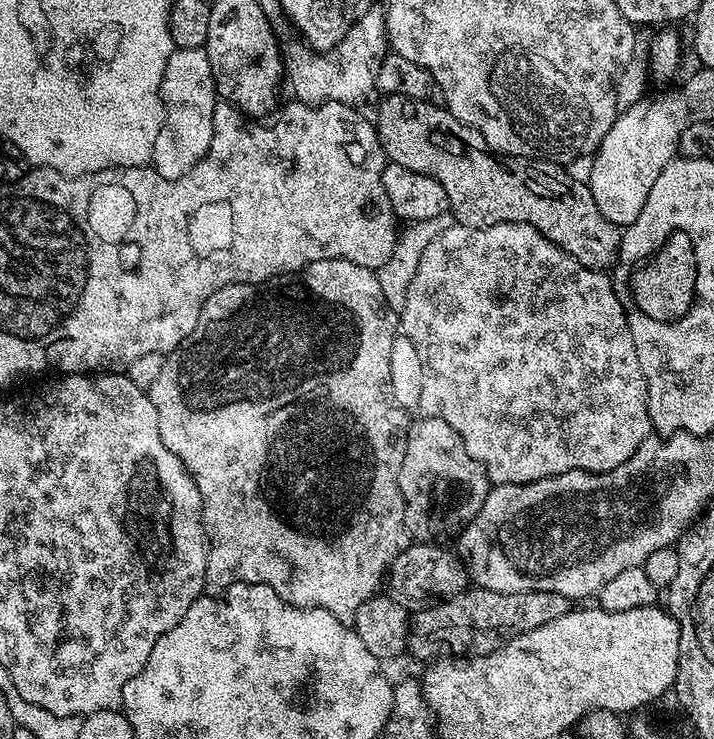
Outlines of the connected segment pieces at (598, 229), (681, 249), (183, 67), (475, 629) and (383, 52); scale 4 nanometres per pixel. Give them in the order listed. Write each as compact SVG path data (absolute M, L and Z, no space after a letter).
M395 94L385 97L374 115L385 157L442 182L457 224L471 228L529 224L588 269L604 272L619 261L619 225L606 218L587 183L574 180L567 167L495 152L478 129L463 124L439 103Z
M666 234L664 240L644 256L648 256L650 264L634 264L630 285L630 302L640 302L644 312L650 316L648 320L660 324L660 318L672 318L678 316L692 296L694 286L694 256L692 256L694 244L688 242L684 234Z
M176 48L167 60L168 71L162 78L160 97L164 103L164 125L154 142L154 154L151 167L162 178L182 178L210 150L210 142L214 134L214 106L218 99L216 83L210 66L208 51L203 48Z
M475 586L433 604L436 604L433 608L424 608L417 616L415 613L414 634L409 635L408 648L414 650L420 640L428 640L430 647L449 648L452 651L449 653L464 658L490 654L506 642L530 630L538 630L538 626L546 626L546 622L554 622L554 618L562 618L562 614L570 611L570 601L562 594L546 590L502 594Z
M374 6L366 10L366 14L362 14L362 18L333 48L313 50L296 40L286 44L286 80L292 83L292 92L296 95L293 97L299 103L317 105L338 102L361 106L375 94L384 59L390 54L383 7Z

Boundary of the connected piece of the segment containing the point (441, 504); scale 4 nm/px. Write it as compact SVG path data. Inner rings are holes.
M426 416L409 427L406 454L402 458L400 489L404 499L404 517L409 537L416 542L444 542L447 536L455 537L482 510L488 497L490 481L486 470L466 450L462 438L443 418Z

